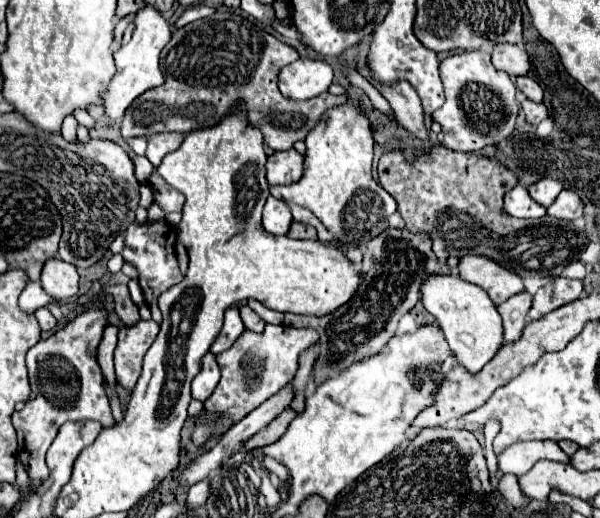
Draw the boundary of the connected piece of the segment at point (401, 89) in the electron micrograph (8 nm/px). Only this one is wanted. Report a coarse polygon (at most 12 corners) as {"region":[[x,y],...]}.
{"region":[[409,82],[379,86],[395,118],[417,138],[429,140],[423,108]]}

